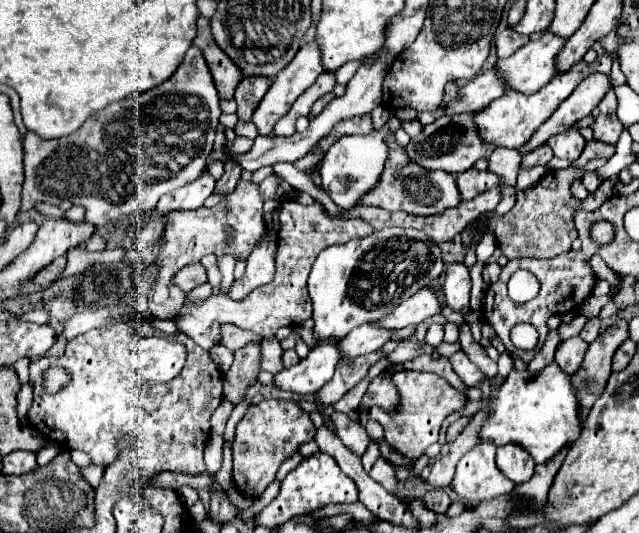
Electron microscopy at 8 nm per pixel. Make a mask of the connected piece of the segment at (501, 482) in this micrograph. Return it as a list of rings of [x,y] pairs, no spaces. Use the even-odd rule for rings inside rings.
[[[492,440],[478,442],[460,458],[456,466],[456,476],[452,480],[452,488],[462,500],[482,502],[488,496],[508,494],[514,490],[516,484],[504,478],[494,458],[496,444]]]

